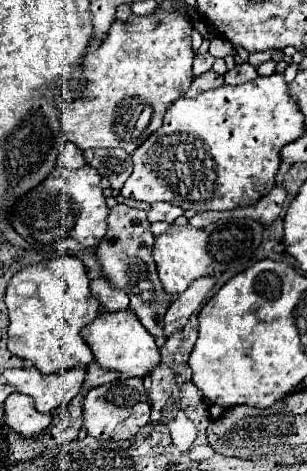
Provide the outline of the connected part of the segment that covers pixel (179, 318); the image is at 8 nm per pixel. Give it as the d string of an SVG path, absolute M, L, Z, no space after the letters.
M209 276L199 278L199 280L195 280L183 294L179 294L179 296L171 302L171 306L169 306L169 310L167 310L165 318L163 318L163 322L165 322L165 326L163 326L165 338L169 338L173 332L181 330L181 328L187 324L189 316L199 308L199 304L201 304L201 302L209 296L209 292L213 290L213 284L215 284L215 280L209 278Z

